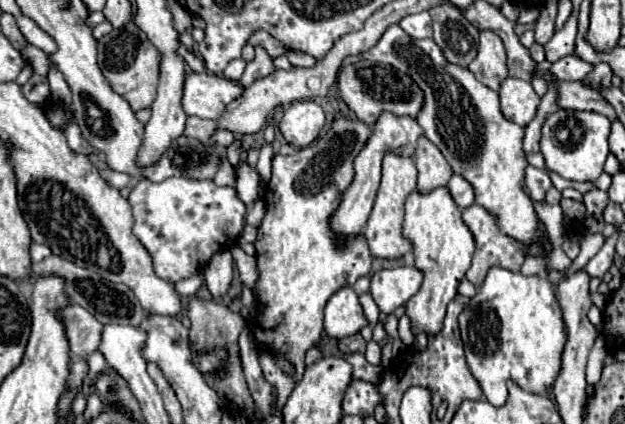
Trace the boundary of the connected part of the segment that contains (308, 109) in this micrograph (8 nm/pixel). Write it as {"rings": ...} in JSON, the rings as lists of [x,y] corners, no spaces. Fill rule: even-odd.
{"rings":[[[295,101],[291,103],[283,119],[279,121],[279,131],[285,141],[295,147],[309,147],[325,127],[325,113],[315,101]]]}

